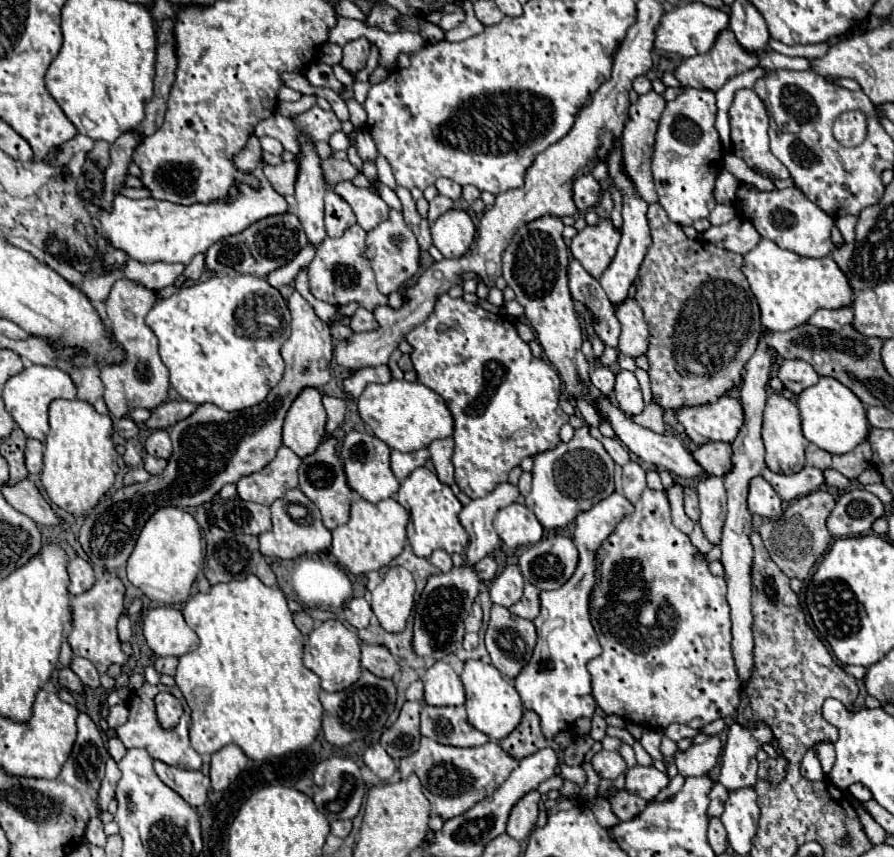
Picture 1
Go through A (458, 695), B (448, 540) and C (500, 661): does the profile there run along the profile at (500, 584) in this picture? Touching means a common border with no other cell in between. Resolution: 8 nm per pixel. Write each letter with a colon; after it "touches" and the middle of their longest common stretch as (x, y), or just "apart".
A: apart
B: apart
C: touches (501, 605)

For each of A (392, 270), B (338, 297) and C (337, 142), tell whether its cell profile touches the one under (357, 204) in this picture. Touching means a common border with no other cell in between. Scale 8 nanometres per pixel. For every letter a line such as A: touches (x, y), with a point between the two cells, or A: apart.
A: touches (380, 222)
B: touches (361, 226)
C: apart

